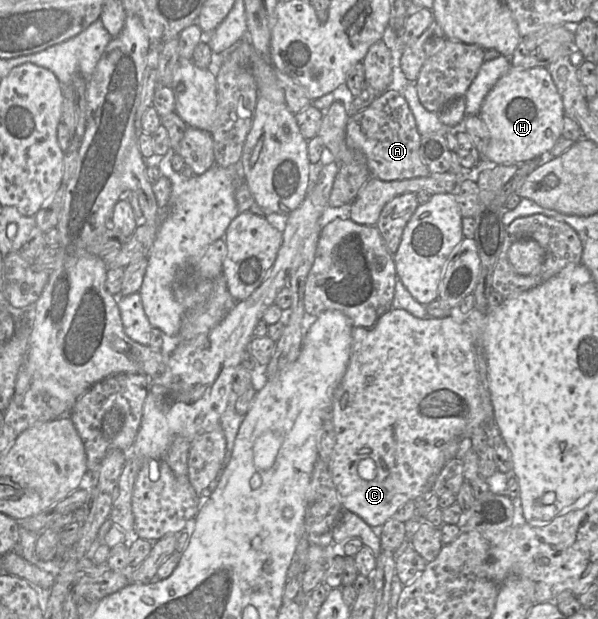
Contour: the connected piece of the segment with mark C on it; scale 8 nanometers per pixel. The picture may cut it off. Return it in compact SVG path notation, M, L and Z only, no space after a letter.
M391 308L370 327L357 326L352 329L352 344L347 368L334 393L332 403L333 424L336 443L328 464L333 482L339 493L343 511L360 516L369 526L380 529L394 517L398 509L408 500L415 499L427 486L430 477L438 477L447 462L462 457L462 450L471 447L470 436L484 422L484 409L479 395L479 371L476 365L476 342L457 313L445 318L417 318L403 309Z

